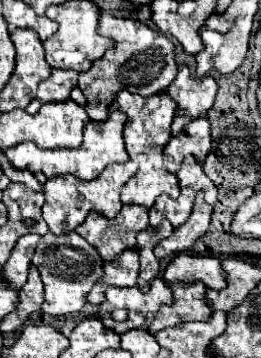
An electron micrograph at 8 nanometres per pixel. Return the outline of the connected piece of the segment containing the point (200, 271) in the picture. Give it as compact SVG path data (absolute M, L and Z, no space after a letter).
M180 253L168 263L162 277L168 283L178 283L178 281L194 283L194 281L200 281L208 289L216 289L216 291L226 287L226 279L224 279L220 261L214 259L214 257L208 257L208 255Z

